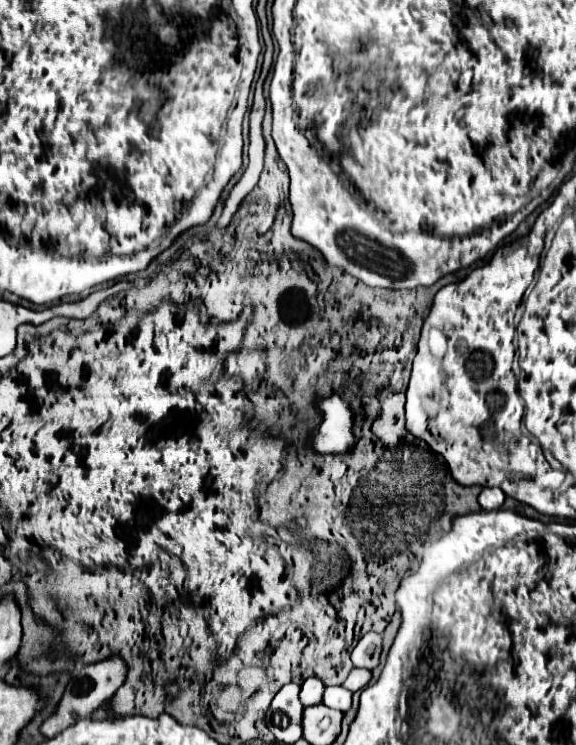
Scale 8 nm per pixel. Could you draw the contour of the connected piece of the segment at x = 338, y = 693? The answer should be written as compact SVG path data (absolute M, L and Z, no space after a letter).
M326 687L322 703L330 709L338 709L338 711L346 713L352 705L352 693L346 691L344 687Z

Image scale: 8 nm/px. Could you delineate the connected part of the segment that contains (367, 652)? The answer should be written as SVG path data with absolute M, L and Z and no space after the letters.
M366 633L352 651L354 667L374 669L380 663L380 649L382 649L382 635Z

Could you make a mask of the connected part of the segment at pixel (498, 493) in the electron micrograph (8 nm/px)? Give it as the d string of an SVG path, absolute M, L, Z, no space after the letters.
M484 487L480 497L478 497L478 503L482 505L482 509L492 511L492 509L500 509L504 499L506 499L506 495L502 493L502 489L498 489L498 487Z

